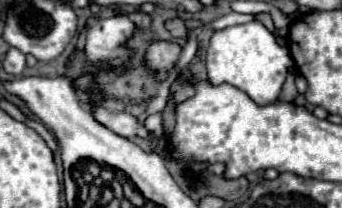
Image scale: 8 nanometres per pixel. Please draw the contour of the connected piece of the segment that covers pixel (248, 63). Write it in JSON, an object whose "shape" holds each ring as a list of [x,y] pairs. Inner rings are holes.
{"shape":[[[249,22],[241,26],[227,26],[217,30],[207,48],[207,76],[213,86],[231,84],[243,90],[259,106],[277,102],[283,82],[287,78],[287,68],[291,66],[289,50],[275,42],[275,36],[259,22]]]}

